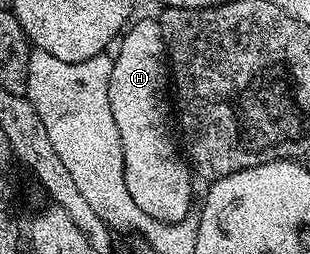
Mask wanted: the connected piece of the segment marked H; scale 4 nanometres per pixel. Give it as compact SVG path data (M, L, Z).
M156 18L139 19L128 24L119 39L119 53L112 56L109 82L111 117L115 117L121 138L127 193L131 193L135 205L152 219L166 225L181 225L186 222L189 206L193 203L194 176L179 150L178 140L177 143L173 140L174 124L173 127L169 124L171 79L167 74L160 22Z

